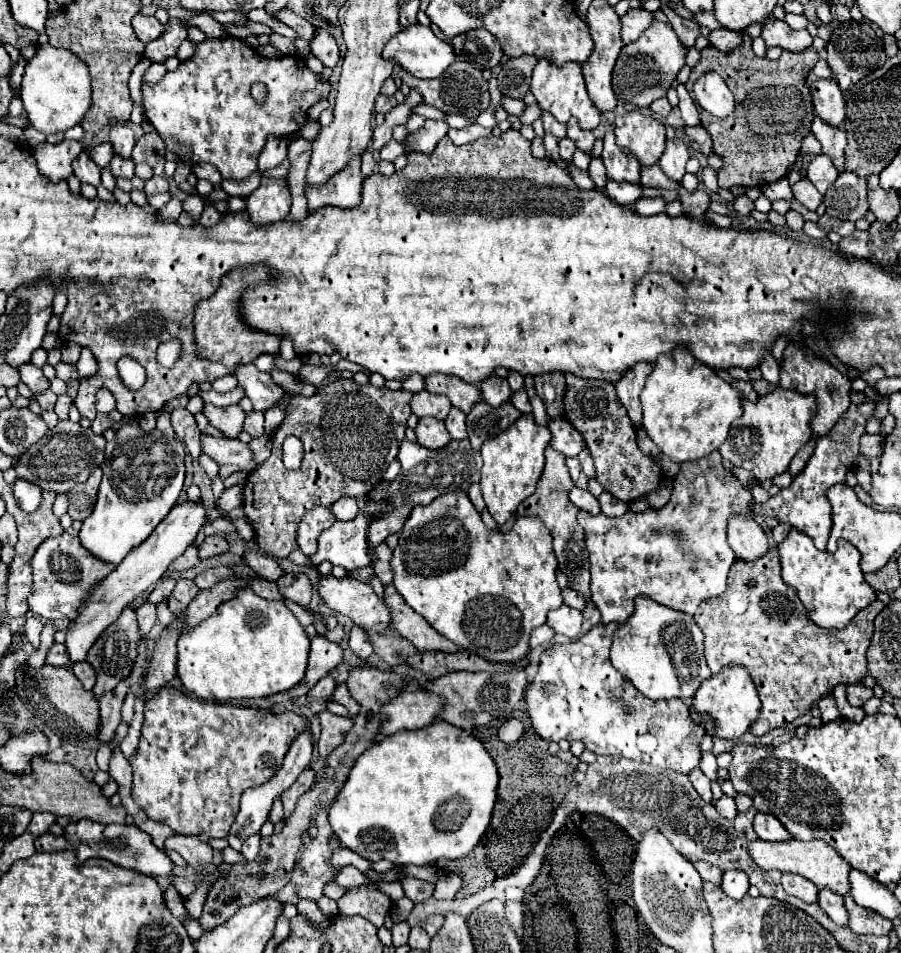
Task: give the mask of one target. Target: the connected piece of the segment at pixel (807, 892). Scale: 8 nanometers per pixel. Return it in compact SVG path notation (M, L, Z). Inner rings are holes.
M782 873L782 887L788 895L794 895L806 903L816 903L816 895L818 895L818 887L812 885L812 881L800 877L800 875L792 875L792 873Z

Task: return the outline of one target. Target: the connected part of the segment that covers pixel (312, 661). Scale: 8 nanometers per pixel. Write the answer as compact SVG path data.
M322 635L312 637L310 659L308 659L308 669L306 669L304 681L300 685L296 685L296 689L272 697L272 701L280 703L280 701L290 701L290 699L298 699L298 697L306 695L318 683L318 679L326 677L340 663L342 663L342 647L338 643L332 643Z

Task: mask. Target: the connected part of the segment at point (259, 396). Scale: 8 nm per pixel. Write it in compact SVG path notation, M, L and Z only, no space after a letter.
M242 363L236 367L236 379L238 385L244 389L246 397L252 401L256 411L266 411L272 407L278 399L284 397L282 387L278 387L270 373L260 373L254 363Z

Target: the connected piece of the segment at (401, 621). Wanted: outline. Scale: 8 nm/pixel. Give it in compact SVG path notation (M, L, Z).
M386 585L384 601L392 611L392 625L394 629L406 637L416 649L420 651L442 651L442 653L456 653L458 647L448 641L444 635L440 635L428 621L414 613L412 607L406 605L406 601L400 597L394 585Z

